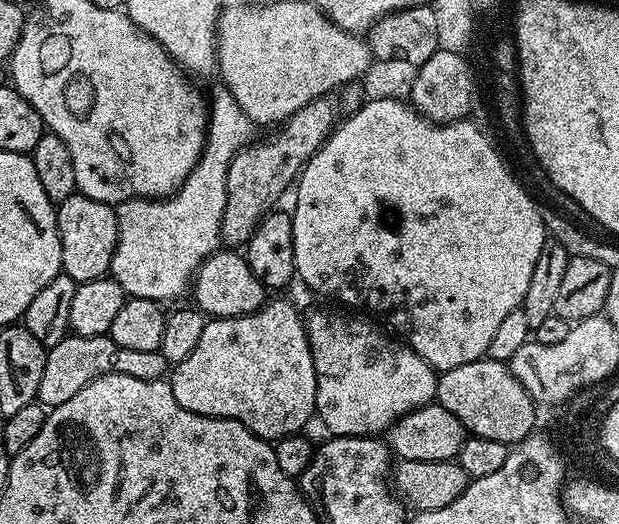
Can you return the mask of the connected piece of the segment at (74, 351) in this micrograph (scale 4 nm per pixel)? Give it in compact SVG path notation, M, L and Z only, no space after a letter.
M70 333L63 340L59 340L59 344L48 347L43 376L39 379L37 401L46 408L63 404L63 400L71 400L71 396L79 392L79 388L87 388L91 380L104 374L135 376L135 380L164 379L170 366L170 362L162 356L160 350L138 352L135 348L123 348L123 344L115 344L115 340L108 334L79 336Z

